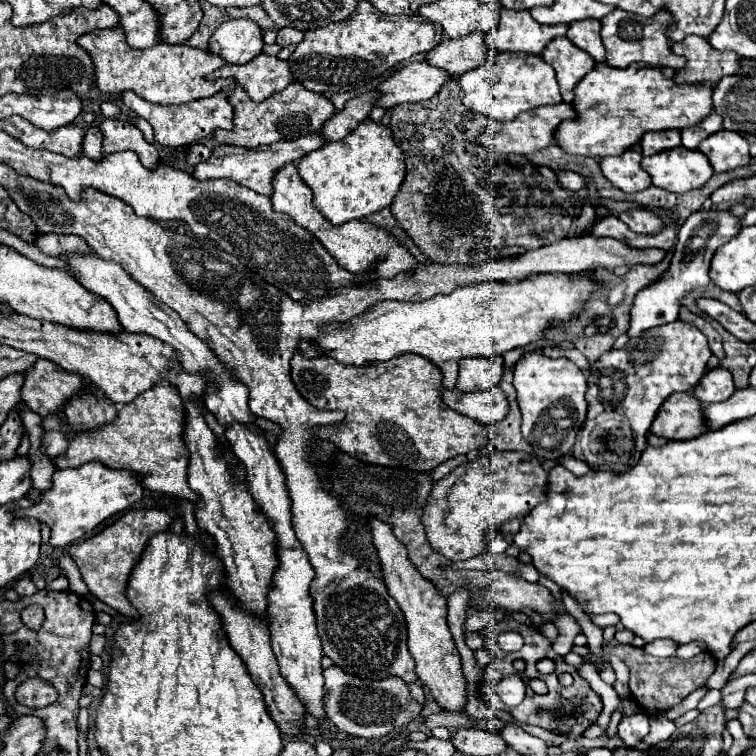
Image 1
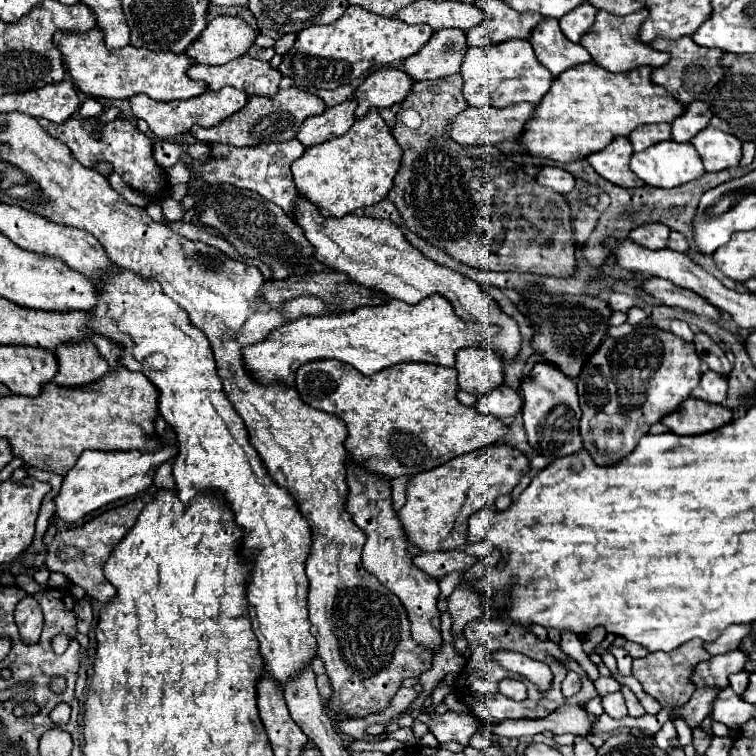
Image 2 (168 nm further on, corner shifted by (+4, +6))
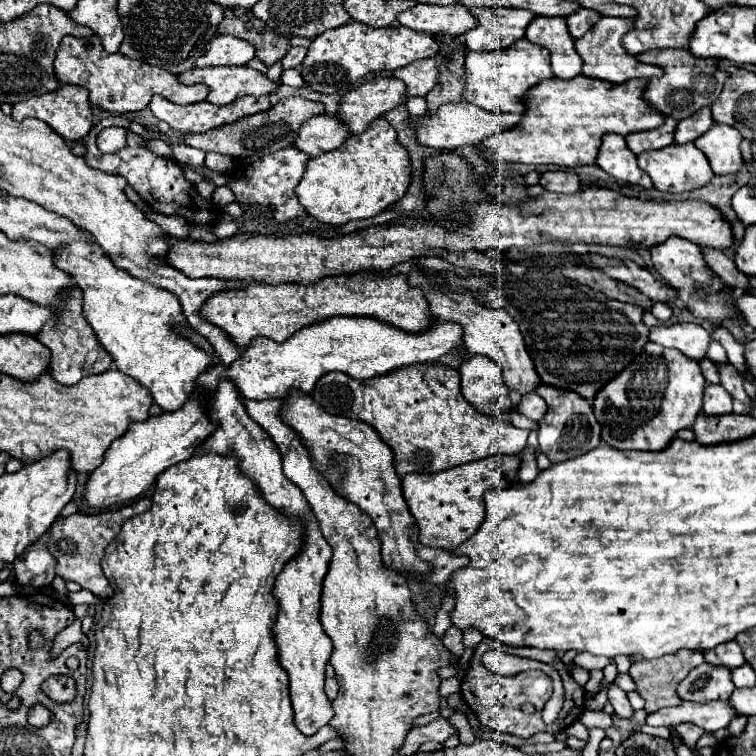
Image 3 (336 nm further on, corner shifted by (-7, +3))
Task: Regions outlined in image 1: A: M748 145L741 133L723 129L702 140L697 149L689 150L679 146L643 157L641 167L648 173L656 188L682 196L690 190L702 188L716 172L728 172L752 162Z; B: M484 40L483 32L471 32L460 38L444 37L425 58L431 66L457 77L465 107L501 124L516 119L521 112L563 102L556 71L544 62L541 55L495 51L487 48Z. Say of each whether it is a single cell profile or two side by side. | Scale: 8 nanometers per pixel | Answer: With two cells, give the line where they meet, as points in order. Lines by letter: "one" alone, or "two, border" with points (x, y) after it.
A: two, border (697, 148), (708, 160), (715, 172)
B: two, border (489, 49), (485, 53), (485, 60), (481, 64), (461, 73), (457, 77)

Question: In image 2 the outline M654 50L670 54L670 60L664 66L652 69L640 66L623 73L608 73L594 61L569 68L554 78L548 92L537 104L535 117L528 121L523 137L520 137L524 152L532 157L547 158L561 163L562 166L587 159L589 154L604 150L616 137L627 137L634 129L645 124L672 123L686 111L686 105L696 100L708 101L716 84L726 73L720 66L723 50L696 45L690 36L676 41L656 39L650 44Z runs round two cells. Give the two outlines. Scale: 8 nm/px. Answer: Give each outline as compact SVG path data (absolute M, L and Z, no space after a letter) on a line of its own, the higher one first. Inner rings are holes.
M683 36L676 41L656 39L652 41L650 46L654 50L669 53L671 56L664 66L653 69L652 81L664 86L667 93L670 93L671 96L685 105L696 100L708 101L716 84L726 73L725 68L718 64L725 52L716 48L698 46L690 36Z
M594 61L564 71L540 99L535 117L520 137L524 152L566 166L565 162L570 165L604 150L616 137L626 138L639 126L675 122L686 111L686 105L652 81L652 72L651 66L640 66L623 73L608 73Z

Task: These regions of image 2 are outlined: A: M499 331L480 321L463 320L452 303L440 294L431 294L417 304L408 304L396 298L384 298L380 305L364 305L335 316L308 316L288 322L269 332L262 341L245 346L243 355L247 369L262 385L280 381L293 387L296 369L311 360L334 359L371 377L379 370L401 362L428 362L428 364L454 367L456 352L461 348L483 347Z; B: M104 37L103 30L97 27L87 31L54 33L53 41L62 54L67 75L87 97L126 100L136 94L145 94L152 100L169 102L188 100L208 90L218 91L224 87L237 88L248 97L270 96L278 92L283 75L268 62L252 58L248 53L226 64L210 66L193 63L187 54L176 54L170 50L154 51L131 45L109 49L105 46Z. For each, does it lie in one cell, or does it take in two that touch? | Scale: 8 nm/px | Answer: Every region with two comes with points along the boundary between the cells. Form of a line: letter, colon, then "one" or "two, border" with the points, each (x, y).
A: one
B: two, border (193, 63), (186, 73), (194, 80), (201, 80), (209, 89)

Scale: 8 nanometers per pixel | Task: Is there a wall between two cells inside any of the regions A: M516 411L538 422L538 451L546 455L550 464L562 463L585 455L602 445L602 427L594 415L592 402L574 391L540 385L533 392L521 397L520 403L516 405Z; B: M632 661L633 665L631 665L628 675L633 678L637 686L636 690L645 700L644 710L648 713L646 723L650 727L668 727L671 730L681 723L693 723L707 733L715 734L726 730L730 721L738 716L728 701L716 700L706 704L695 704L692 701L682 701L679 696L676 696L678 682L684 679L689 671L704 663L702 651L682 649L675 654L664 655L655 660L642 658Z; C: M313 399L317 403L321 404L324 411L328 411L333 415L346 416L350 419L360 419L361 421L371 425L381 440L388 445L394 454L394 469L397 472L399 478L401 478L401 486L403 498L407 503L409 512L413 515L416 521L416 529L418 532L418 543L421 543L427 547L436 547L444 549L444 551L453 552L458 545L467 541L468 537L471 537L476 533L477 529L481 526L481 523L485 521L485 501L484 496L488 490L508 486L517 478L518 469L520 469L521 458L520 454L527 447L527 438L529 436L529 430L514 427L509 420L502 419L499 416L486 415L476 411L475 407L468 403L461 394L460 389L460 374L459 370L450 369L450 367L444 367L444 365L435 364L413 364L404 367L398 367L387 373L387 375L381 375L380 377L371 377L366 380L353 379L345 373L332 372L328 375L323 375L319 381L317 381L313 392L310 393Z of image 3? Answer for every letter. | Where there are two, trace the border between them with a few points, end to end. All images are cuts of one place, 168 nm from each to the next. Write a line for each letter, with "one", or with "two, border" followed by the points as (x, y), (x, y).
A: two, border (536, 390), (546, 404), (546, 411), (537, 421)
B: two, border (682, 701), (673, 706), (664, 706), (648, 713)
C: two, border (519, 456), (491, 454), (445, 470), (410, 472), (400, 477)

